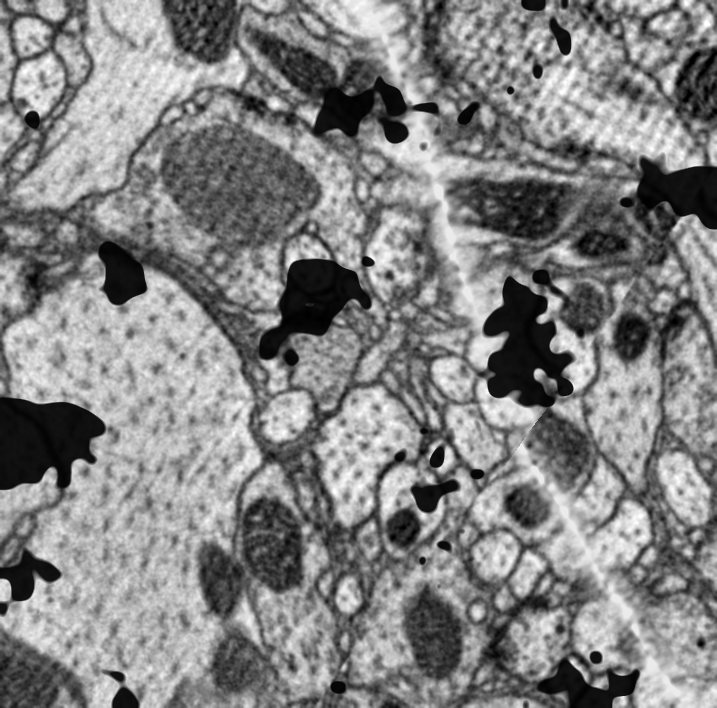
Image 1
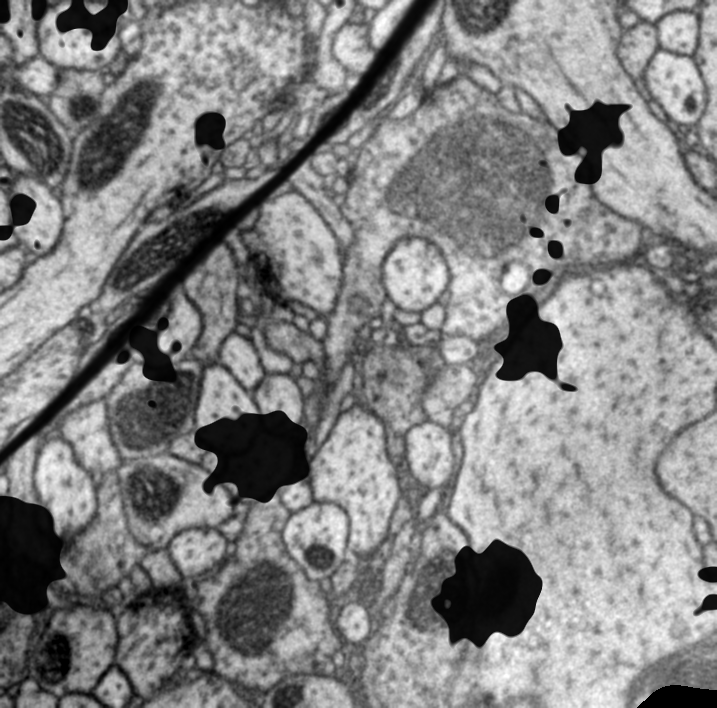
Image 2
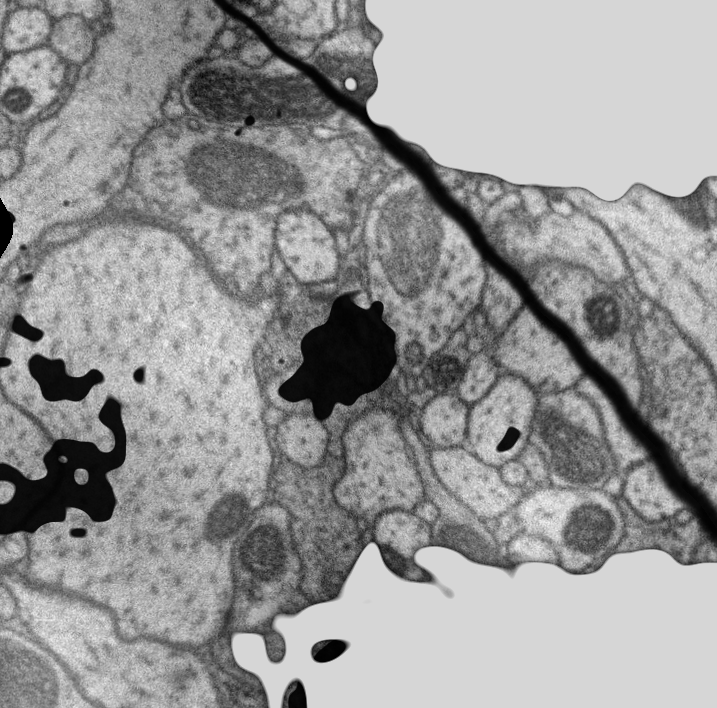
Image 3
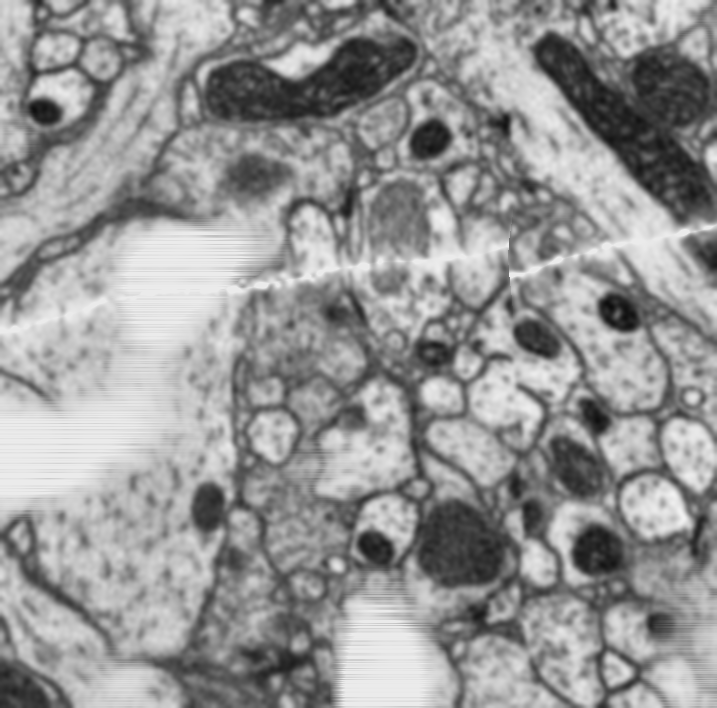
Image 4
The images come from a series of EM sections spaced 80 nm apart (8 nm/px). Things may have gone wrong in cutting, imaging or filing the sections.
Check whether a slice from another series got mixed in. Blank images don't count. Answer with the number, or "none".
none

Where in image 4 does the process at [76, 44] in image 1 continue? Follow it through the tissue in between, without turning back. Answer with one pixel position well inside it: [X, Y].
[103, 60]

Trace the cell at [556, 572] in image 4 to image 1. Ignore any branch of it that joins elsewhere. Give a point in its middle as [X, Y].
[494, 558]

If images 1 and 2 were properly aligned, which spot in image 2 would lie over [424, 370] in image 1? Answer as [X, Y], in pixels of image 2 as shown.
[307, 397]

